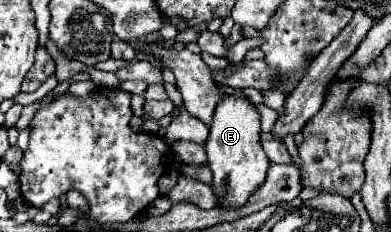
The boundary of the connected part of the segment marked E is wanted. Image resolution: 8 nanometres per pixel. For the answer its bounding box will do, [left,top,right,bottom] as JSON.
[206,93,270,207]

